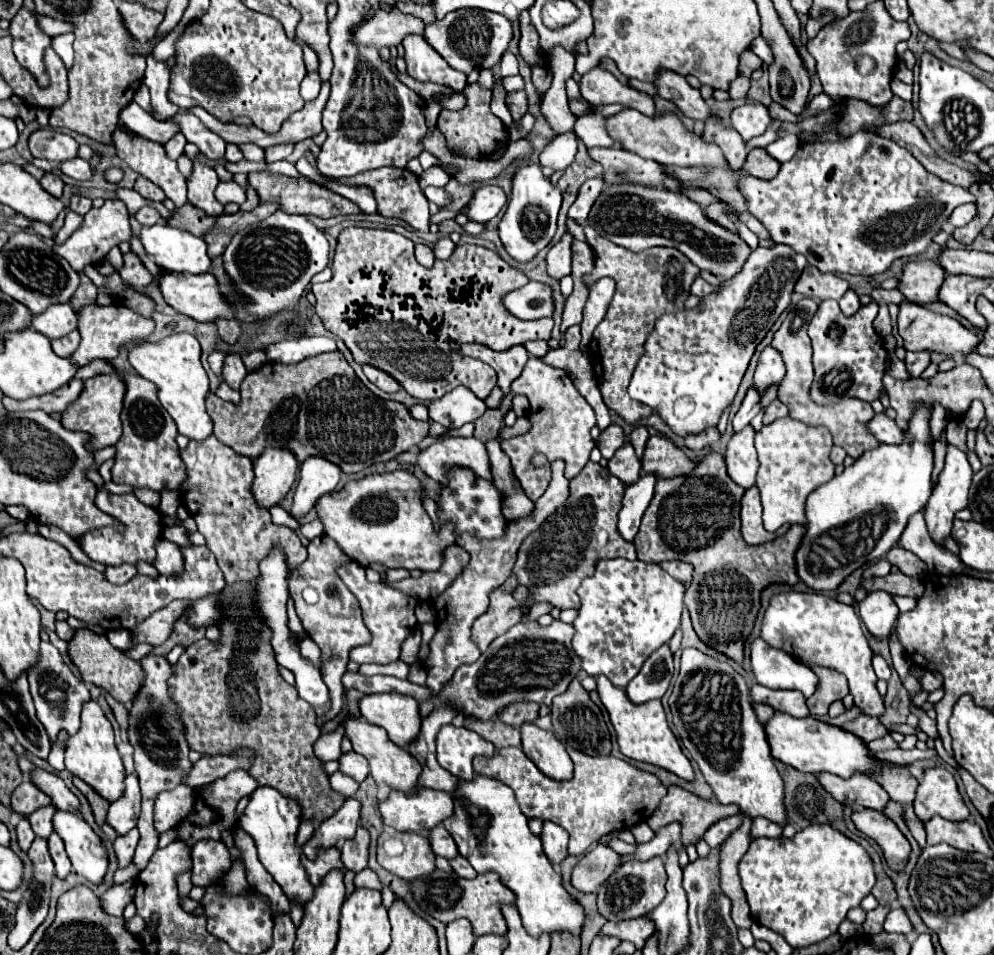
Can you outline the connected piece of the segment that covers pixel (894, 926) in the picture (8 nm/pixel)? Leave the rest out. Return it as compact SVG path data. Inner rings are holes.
M892 908L890 914L886 916L884 922L884 930L886 932L902 932L902 934L910 934L912 932L912 924L906 916L906 912L902 908Z

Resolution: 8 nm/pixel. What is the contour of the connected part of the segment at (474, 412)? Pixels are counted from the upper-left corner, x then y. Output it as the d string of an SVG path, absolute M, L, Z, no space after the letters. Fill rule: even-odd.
M462 386L444 394L440 400L428 404L430 420L446 428L460 428L468 422L474 422L484 412L486 412L486 404L482 400L476 400L476 396Z

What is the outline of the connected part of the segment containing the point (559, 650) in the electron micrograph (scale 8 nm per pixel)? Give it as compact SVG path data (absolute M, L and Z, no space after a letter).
M560 620L550 626L540 626L538 622L520 622L512 626L506 634L492 640L488 650L474 662L456 670L446 690L436 698L436 706L452 702L462 710L464 716L478 720L492 720L494 714L510 702L544 702L552 704L552 698L566 692L570 680L580 672L578 656L570 648L570 636L574 628Z

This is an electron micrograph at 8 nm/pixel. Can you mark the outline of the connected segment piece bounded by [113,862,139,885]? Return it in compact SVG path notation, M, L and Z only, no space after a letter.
M132 862L124 869L118 869L114 873L113 881L114 885L122 884L126 881L134 880L138 877L138 870Z

